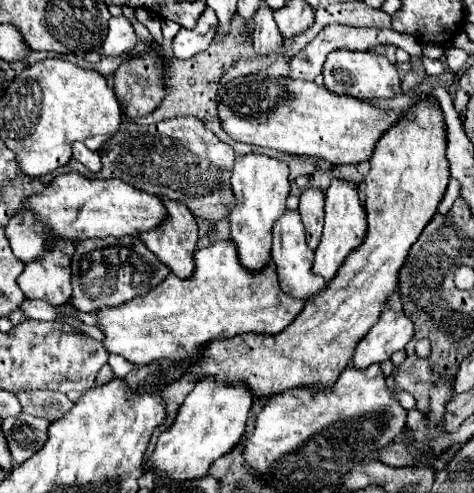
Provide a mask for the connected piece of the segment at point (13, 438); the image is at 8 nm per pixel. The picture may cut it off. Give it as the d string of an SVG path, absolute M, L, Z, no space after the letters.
M24 412L4 420L2 430L16 464L26 462L32 454L36 454L46 444L48 426L50 426L50 420L36 418Z

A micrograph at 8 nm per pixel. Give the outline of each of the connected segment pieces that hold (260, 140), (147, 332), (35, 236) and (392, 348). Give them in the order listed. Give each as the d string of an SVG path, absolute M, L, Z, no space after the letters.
M242 76L218 88L218 116L224 132L246 144L274 148L294 156L324 158L332 164L358 164L372 156L382 132L400 114L374 108L352 96L330 94L316 82L292 78Z
M230 240L196 250L194 266L194 274L186 280L170 272L168 278L148 294L136 296L120 306L98 310L96 320L104 334L106 352L118 354L138 366L156 360L188 362L206 340L232 338L238 334L278 334L304 308L304 304L280 292L272 264L260 276L242 272L242 264L236 260L236 250Z
M32 212L14 214L6 226L6 234L14 254L22 262L30 262L36 256L44 254L44 244L52 242L40 228L36 228L36 220L32 220Z
M382 310L378 320L380 322L368 330L354 350L352 364L356 368L368 368L374 362L390 360L390 356L404 350L414 336L414 324L402 310Z

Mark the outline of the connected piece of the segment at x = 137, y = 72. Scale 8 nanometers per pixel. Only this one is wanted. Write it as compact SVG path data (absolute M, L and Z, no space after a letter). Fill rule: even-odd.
M150 48L140 56L124 62L114 74L114 94L122 106L122 112L128 118L148 116L148 112L152 112L152 108L156 108L156 104L160 104L164 96L164 80L160 80L160 68L154 66L156 60L162 60L162 54L158 48Z

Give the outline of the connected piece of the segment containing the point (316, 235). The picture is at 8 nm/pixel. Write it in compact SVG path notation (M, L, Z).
M308 188L300 196L302 224L306 230L306 242L312 250L316 250L320 236L322 236L322 222L324 222L324 192L318 188Z

